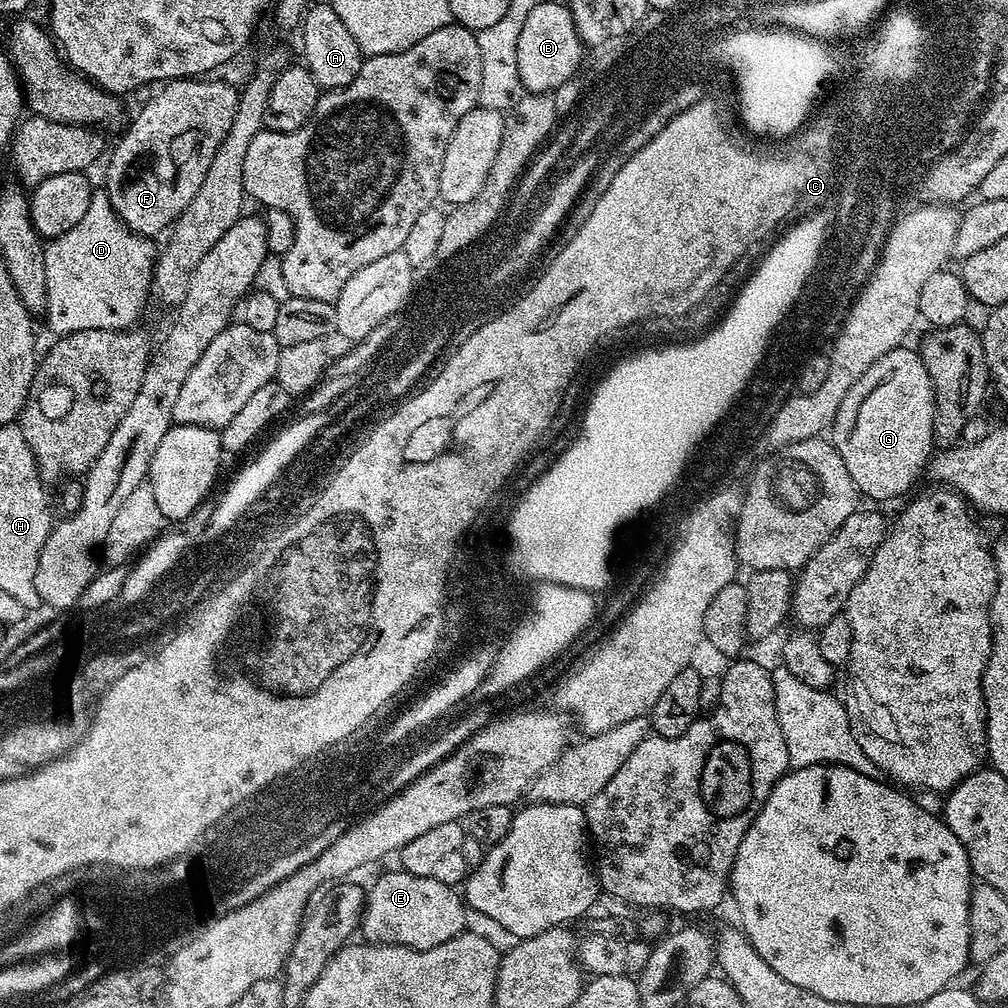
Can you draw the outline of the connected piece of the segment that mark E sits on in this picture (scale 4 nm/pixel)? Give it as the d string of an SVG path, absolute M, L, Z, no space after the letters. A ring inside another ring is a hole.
M403 870L380 876L369 887L364 901L362 936L368 942L401 944L407 948L430 950L465 931L470 917L466 901L453 885L418 878Z

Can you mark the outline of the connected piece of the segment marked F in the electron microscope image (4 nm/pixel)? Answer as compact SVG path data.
M189 78L187 80L170 80L167 81L159 90L153 91L152 97L145 104L139 105L136 117L127 121L126 127L123 129L124 137L116 144L116 149L107 157L108 173L104 176L103 191L108 193L108 201L110 206L118 214L118 218L132 232L138 233L140 236L156 238L160 231L171 229L177 218L182 214L182 210L186 210L190 206L190 202L194 198L194 194L198 194L198 186L202 186L202 178L206 178L206 170L210 170L210 162L214 158L214 154L218 150L218 146L222 142L222 138L226 138L226 130L230 130L230 122L234 122L234 114L236 113L236 102L238 99L237 89L231 88L224 80L212 80L216 78Z

